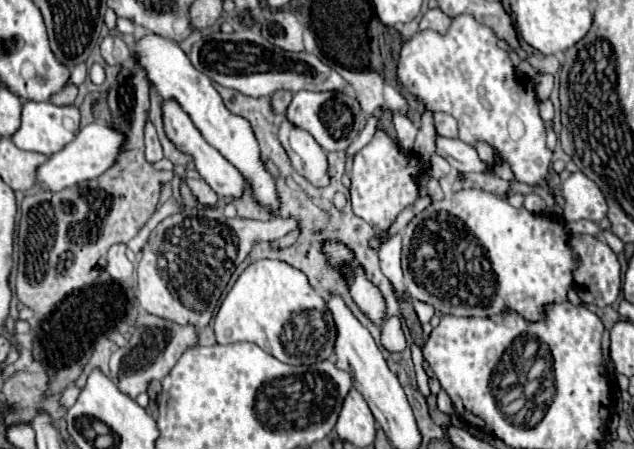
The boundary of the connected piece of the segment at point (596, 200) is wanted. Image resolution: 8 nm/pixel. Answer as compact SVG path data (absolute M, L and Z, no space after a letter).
M582 171L572 173L562 183L562 197L564 197L564 217L568 221L590 219L598 223L606 217L606 199L602 191Z

